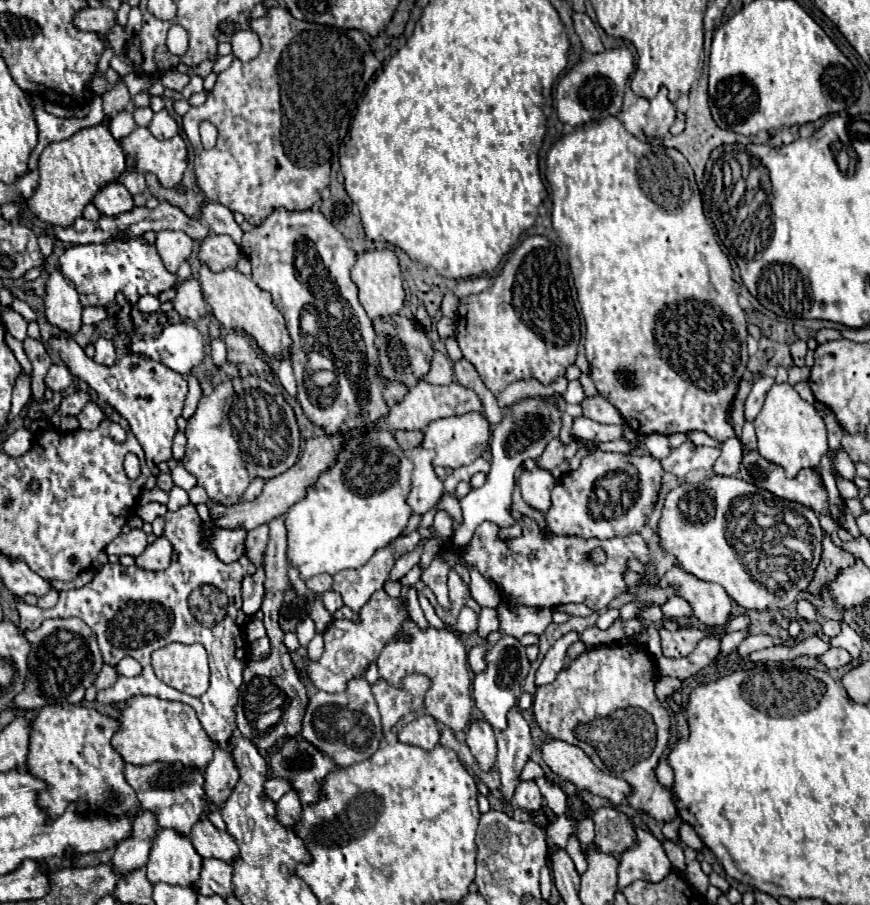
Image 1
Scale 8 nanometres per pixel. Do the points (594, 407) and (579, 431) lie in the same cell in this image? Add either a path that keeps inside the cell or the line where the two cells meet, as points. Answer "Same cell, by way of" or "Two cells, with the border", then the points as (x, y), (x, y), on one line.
Two cells, with the border (582, 415), (586, 416), (586, 418), (590, 418), (590, 420), (594, 420), (594, 422), (598, 422), (599, 424), (605, 424), (605, 426), (624, 425)

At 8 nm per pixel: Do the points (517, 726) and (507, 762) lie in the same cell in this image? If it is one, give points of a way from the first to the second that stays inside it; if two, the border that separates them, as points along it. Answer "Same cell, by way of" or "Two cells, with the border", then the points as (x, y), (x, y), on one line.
Same cell, by way of (513, 744)

